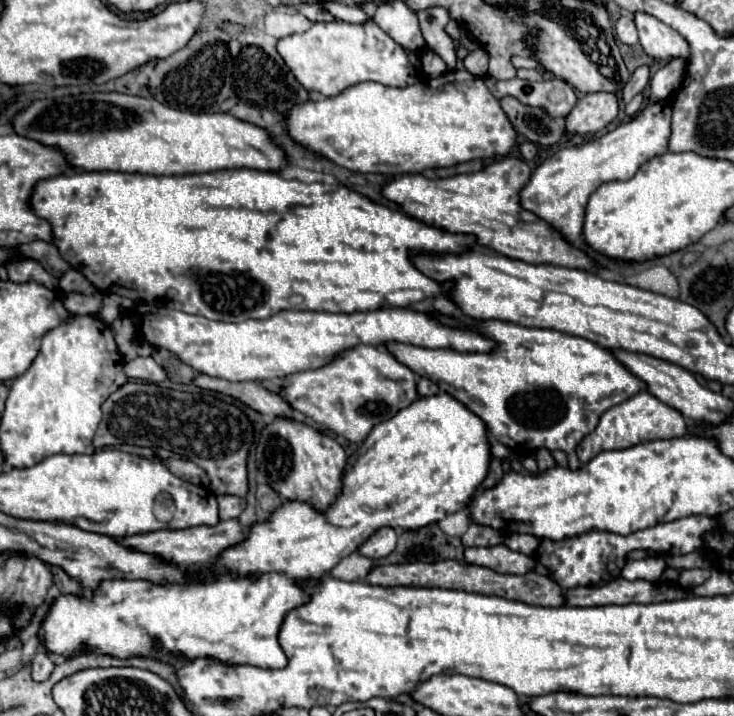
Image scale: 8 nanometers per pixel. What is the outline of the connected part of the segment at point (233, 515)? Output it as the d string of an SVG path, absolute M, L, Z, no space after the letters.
M219 495L219 517L221 519L237 519L241 511L247 507L247 501L243 497L235 495Z

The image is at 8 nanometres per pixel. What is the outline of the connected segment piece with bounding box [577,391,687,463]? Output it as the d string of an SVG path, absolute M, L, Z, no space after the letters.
M641 391L633 397L629 397L627 401L607 409L601 419L599 425L595 427L593 433L589 433L577 447L577 457L581 463L587 463L589 459L593 459L597 453L607 451L607 449L629 449L633 445L645 443L645 441L655 441L655 439L673 439L673 437L683 437L687 431L685 427L685 419L683 415L661 403L659 399L655 399L653 395L649 395L647 391Z

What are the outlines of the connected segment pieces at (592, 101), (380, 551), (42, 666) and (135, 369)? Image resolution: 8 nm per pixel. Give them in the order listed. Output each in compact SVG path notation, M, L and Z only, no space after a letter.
M587 93L577 101L573 111L565 117L567 133L599 133L619 113L619 103L613 93Z
M385 527L385 529L379 529L377 533L373 533L361 547L359 547L359 553L363 557L369 557L373 561L377 559L383 559L387 557L393 549L395 549L395 543L397 543L397 533L391 529L391 527Z
M37 651L33 661L31 661L31 677L33 681L45 681L49 679L49 675L53 673L53 667L55 663L51 661L51 657L45 653L45 651Z
M137 357L125 363L125 375L129 379L141 379L147 383L165 381L165 371L153 361L153 357Z

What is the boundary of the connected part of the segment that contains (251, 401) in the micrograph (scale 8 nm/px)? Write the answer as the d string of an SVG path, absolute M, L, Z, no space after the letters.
M197 375L195 377L195 385L201 389L209 389L209 391L217 391L229 397L239 399L243 405L269 415L269 419L275 417L291 417L291 407L281 399L281 395L277 393L269 393L265 391L261 385L257 385L255 381L245 381L245 383L231 383L225 379L215 379L209 375Z

